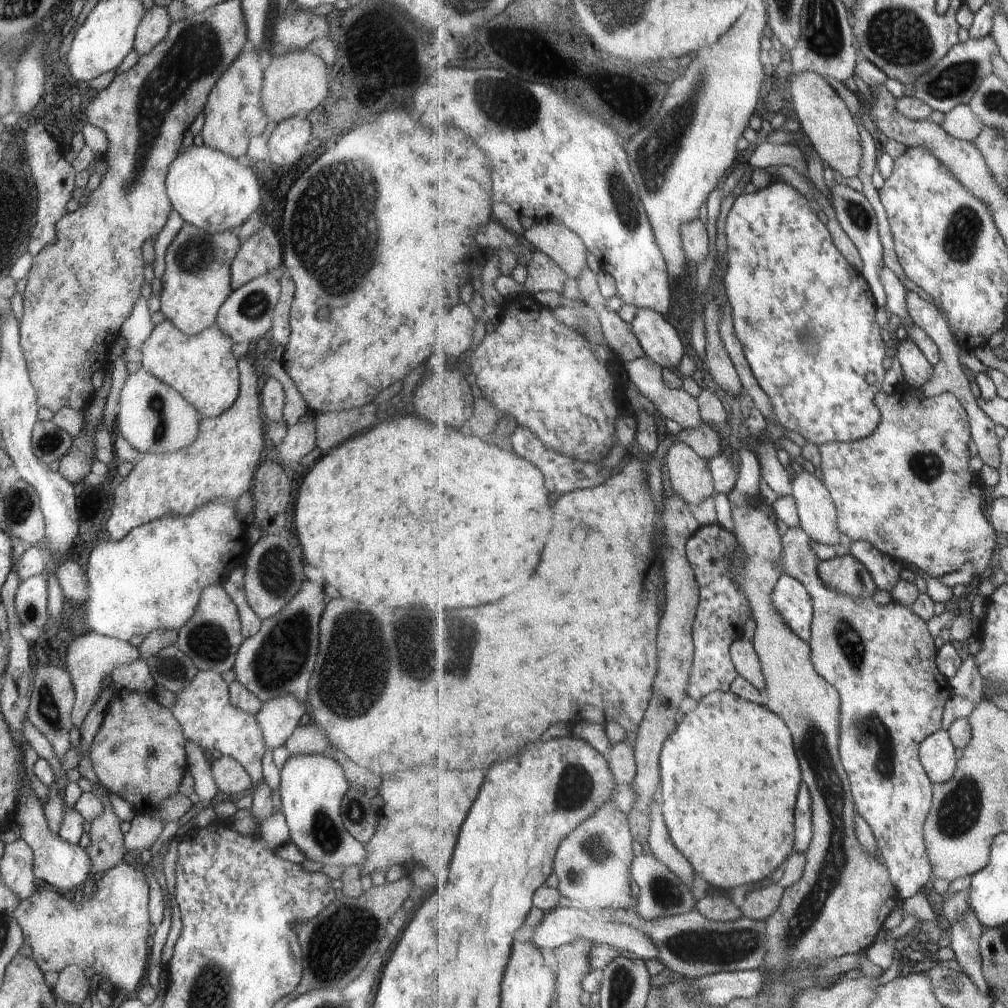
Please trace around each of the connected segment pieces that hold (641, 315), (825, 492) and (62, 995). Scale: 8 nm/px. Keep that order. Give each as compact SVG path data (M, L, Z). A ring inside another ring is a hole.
M640 308L631 322L634 335L645 354L662 367L677 366L685 356L685 346L677 330L657 311Z
M806 466L797 469L792 481L801 526L818 543L839 548L842 532L838 524L836 502L828 486Z
M66 965L57 974L52 994L66 1003L80 1004L88 996L89 980L77 965Z

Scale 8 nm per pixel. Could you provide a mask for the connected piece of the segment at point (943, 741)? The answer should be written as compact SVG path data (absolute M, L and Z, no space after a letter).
M942 729L928 736L920 746L920 759L933 784L945 784L958 767L957 747L950 734Z

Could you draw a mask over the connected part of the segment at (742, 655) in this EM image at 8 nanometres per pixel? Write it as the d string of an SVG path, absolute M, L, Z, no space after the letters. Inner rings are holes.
M744 636L737 639L731 645L730 653L740 676L754 684L761 692L765 692L766 678L753 641Z

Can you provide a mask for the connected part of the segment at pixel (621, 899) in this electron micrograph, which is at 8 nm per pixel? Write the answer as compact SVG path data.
M611 800L607 805L604 806L603 809L599 809L592 817L589 817L587 820L585 820L585 822L580 824L575 830L572 830L572 832L560 842L560 848L556 852L554 872L559 880L558 889L560 890L561 894L570 900L571 907L587 910L597 915L599 912L602 912L605 909L635 909L637 904L637 897L635 898L631 895L631 878L629 878L629 874L632 874L632 864L634 858L638 854L638 848L633 840L633 836L631 836L631 828L629 828L629 824L627 824L627 817L625 816L626 813L615 810L612 804L614 803Z

